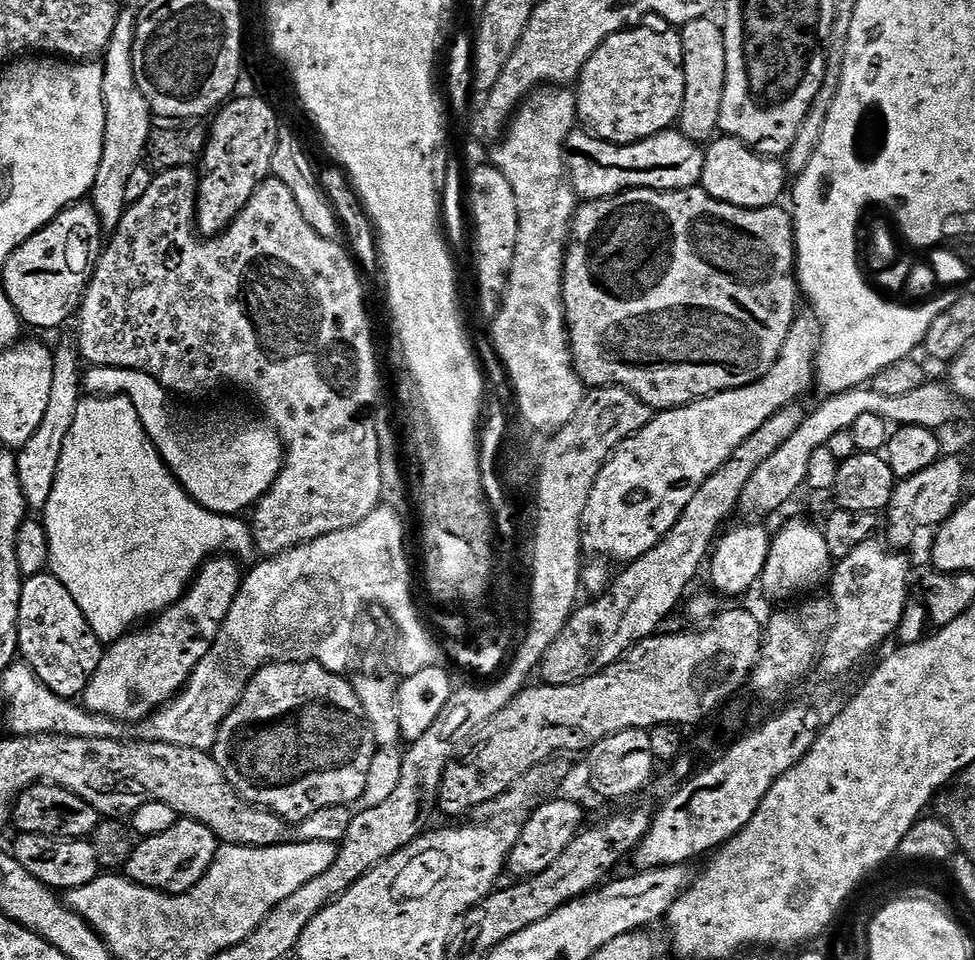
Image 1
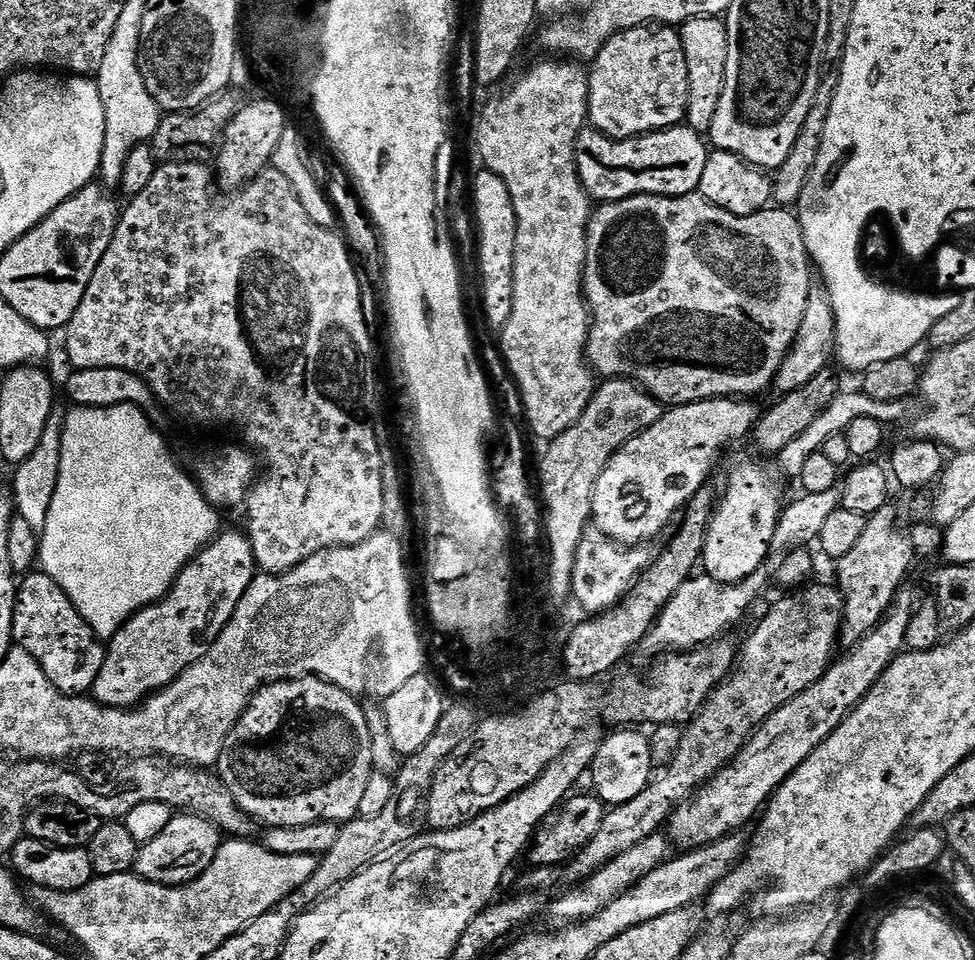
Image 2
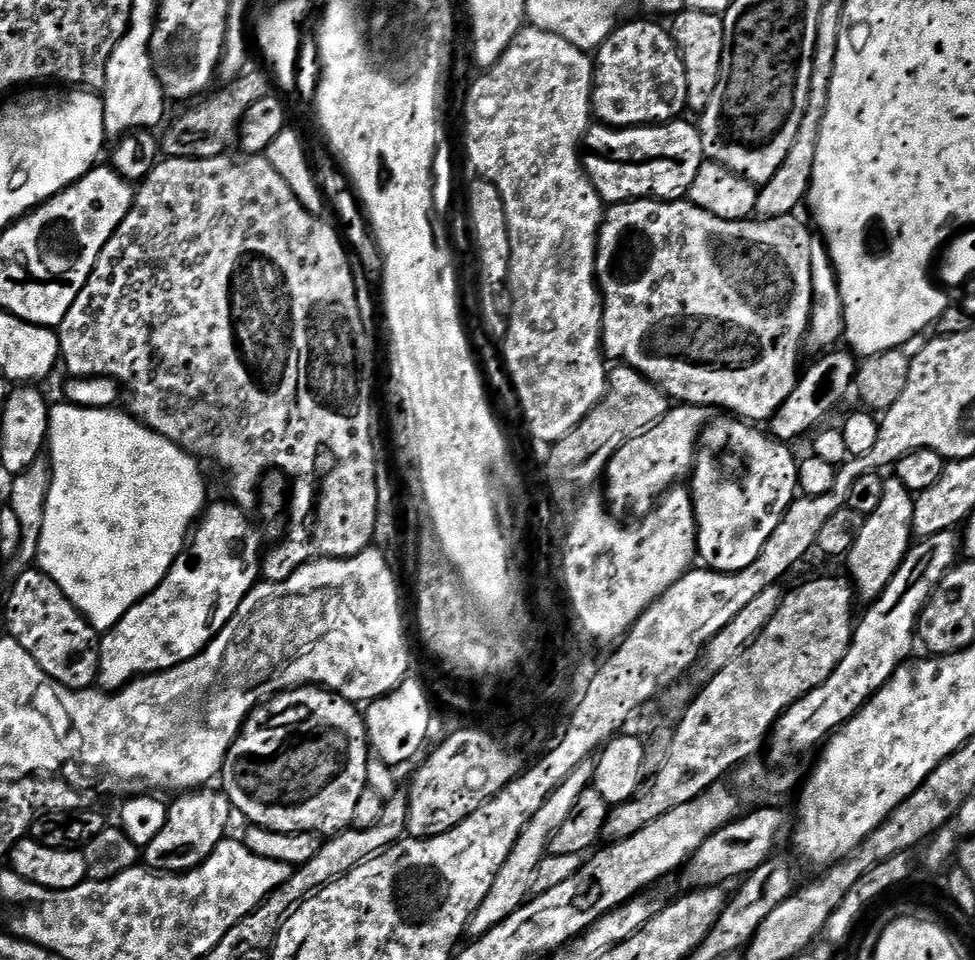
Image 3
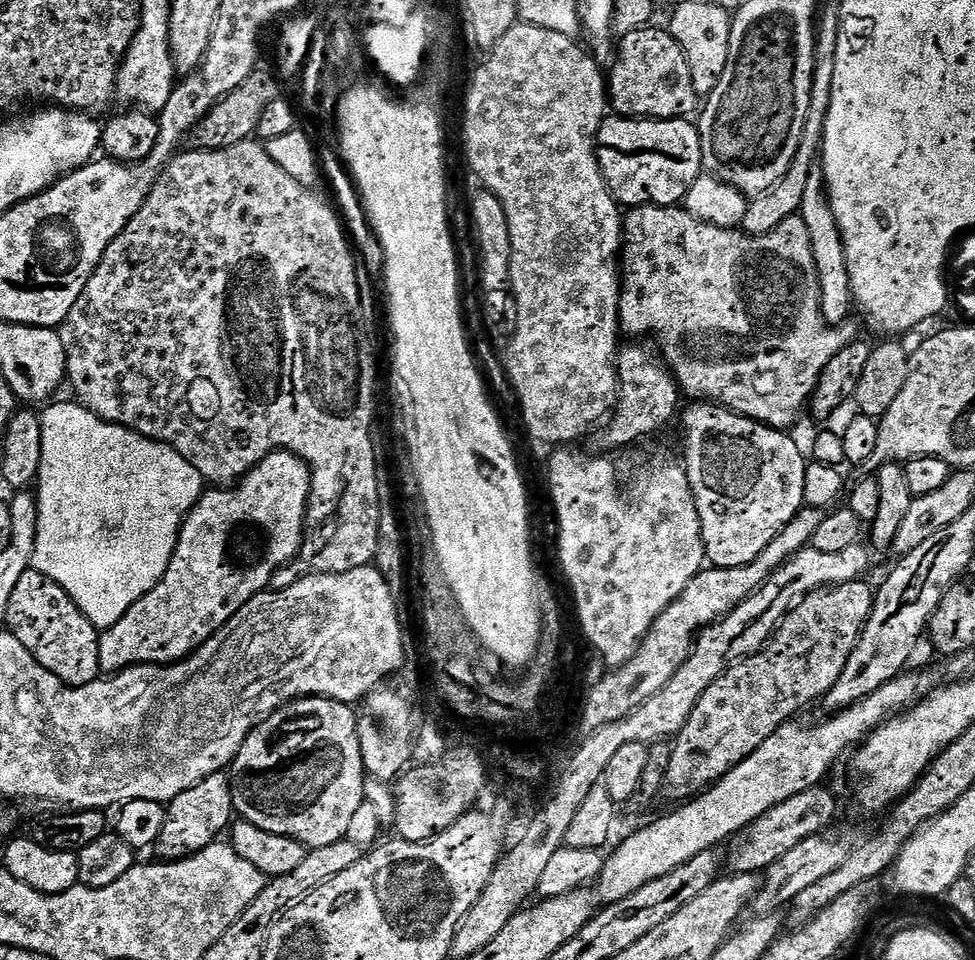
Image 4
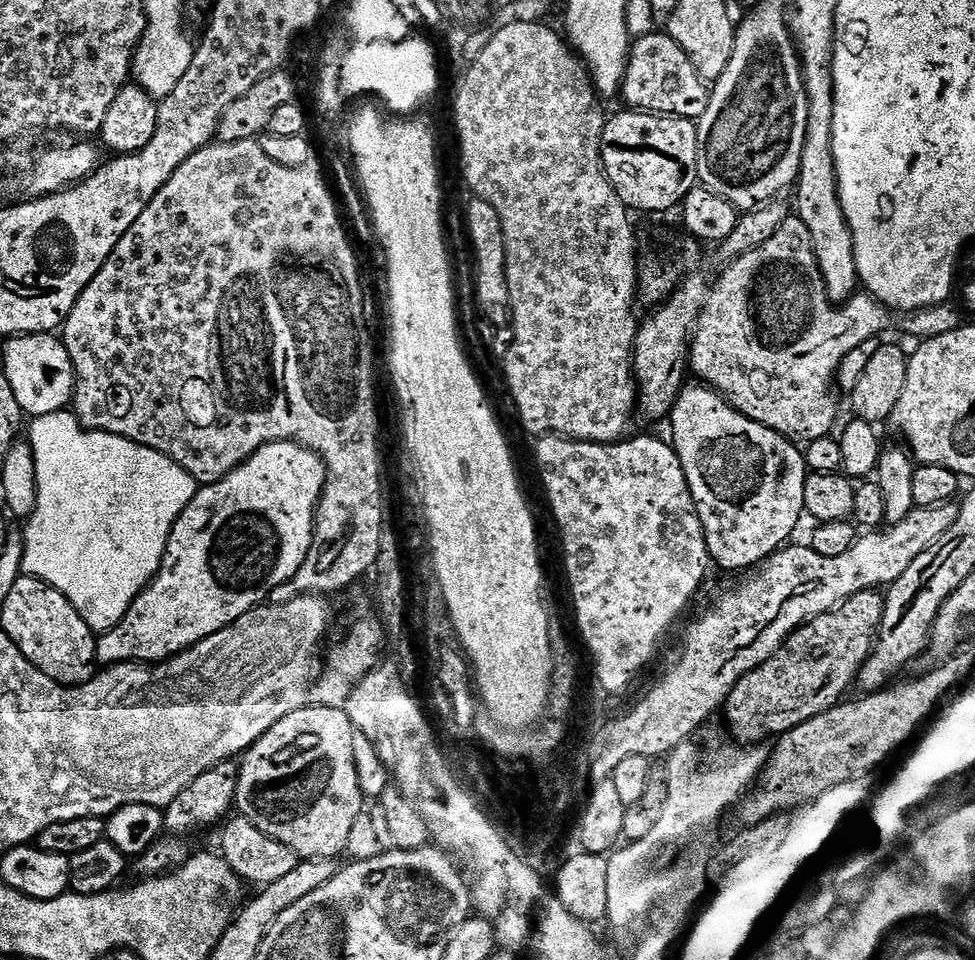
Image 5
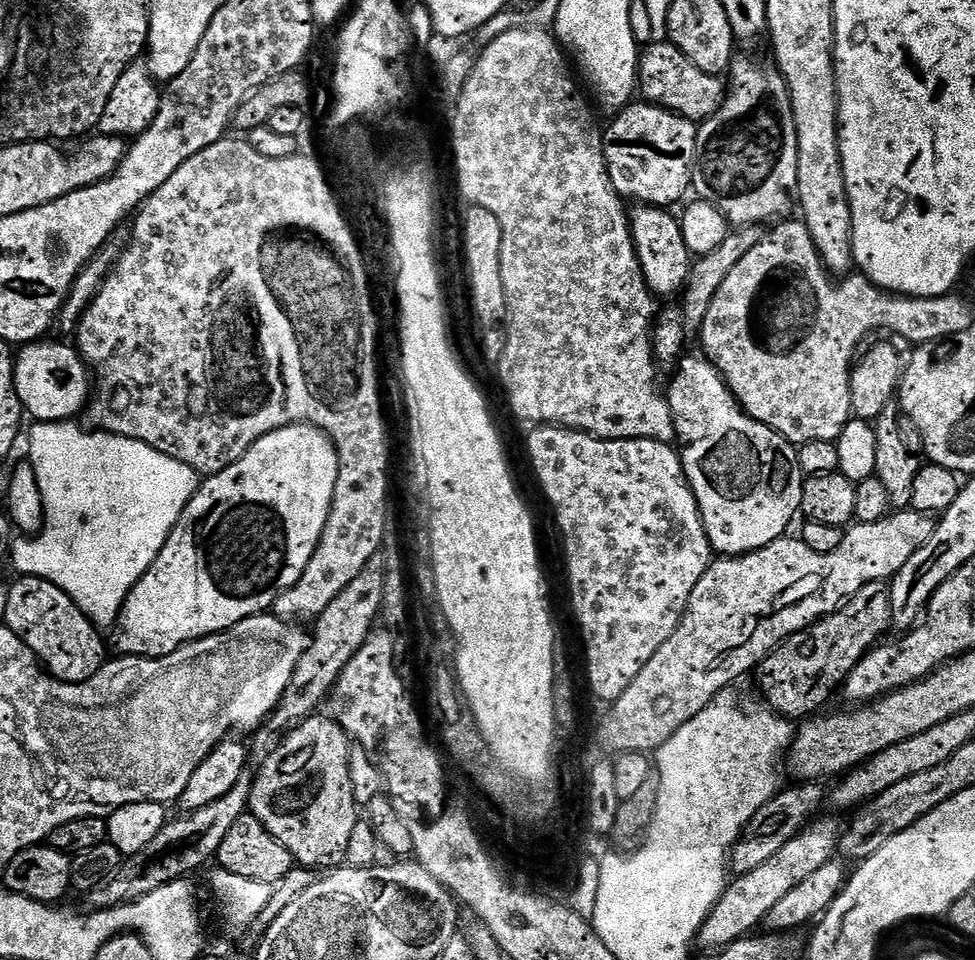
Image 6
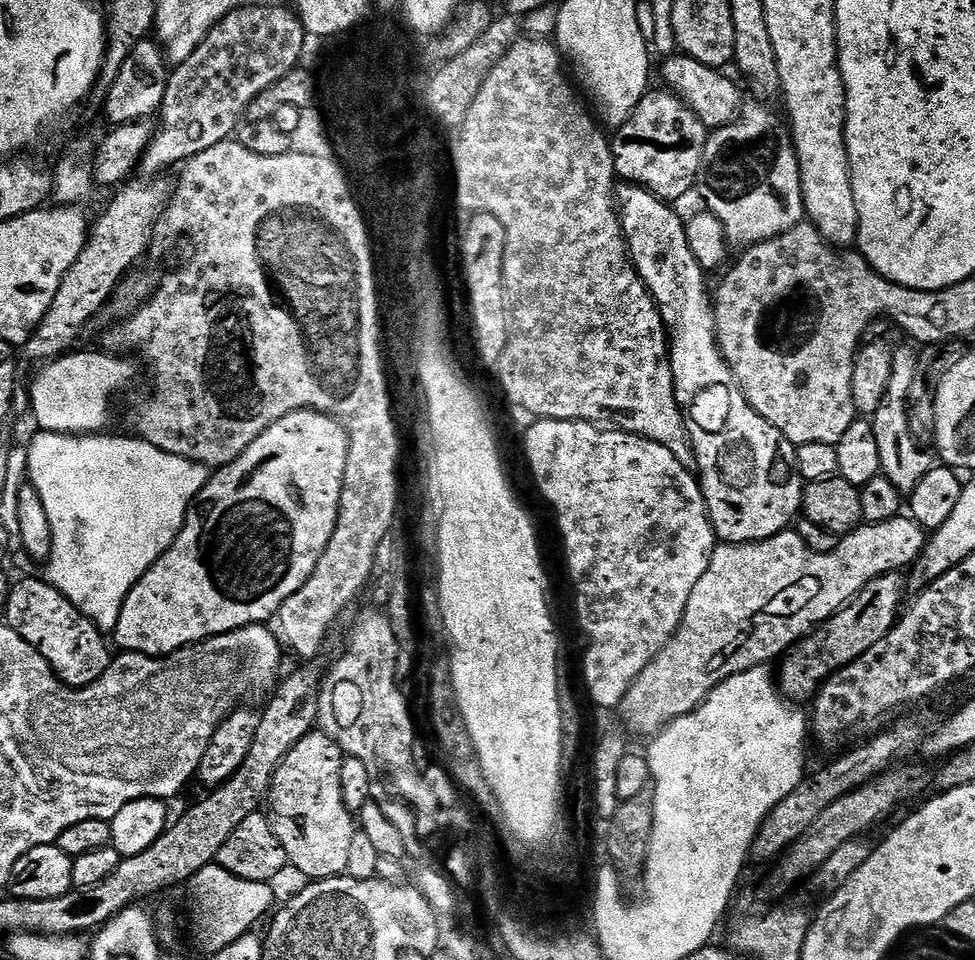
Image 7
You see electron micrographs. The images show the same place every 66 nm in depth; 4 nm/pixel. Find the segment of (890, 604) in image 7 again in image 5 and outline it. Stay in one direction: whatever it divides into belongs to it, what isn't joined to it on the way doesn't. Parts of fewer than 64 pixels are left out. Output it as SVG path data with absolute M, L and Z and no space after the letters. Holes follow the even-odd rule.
M874 588L854 593L834 609L809 618L764 663L737 679L724 700L731 737L742 744L756 742L828 688L842 691L853 680L877 635L884 599L883 593Z

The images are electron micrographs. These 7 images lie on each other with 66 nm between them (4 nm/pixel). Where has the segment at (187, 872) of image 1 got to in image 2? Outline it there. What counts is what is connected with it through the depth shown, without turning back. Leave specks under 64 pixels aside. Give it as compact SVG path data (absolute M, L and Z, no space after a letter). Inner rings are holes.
M177 813L166 830L158 834L158 838L150 838L150 842L140 845L136 855L135 875L171 888L187 884L202 875L212 864L221 843L221 831L213 823L195 813Z

